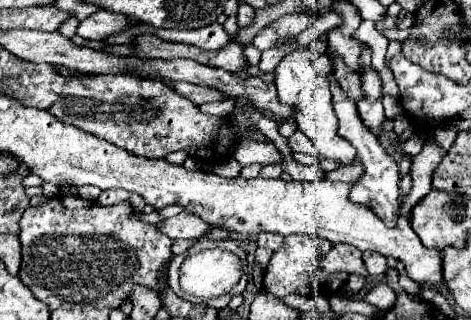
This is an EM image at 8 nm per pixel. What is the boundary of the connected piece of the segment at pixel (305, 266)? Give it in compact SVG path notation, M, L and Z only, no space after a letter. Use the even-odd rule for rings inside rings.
M310 235L284 237L284 245L272 255L272 259L264 271L264 289L278 299L292 295L292 293L308 295L308 297L338 293L342 289L342 285L348 281L348 275L346 273L326 273L316 267L316 263L322 259L322 255L330 249L332 249L332 243L322 237L310 237Z

